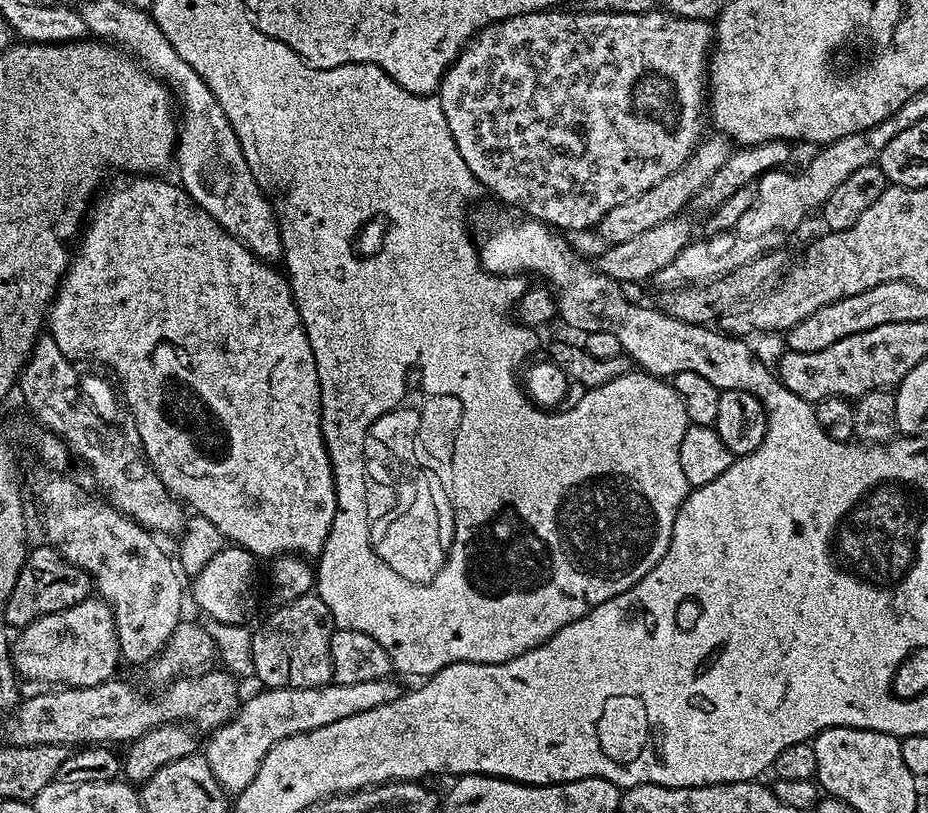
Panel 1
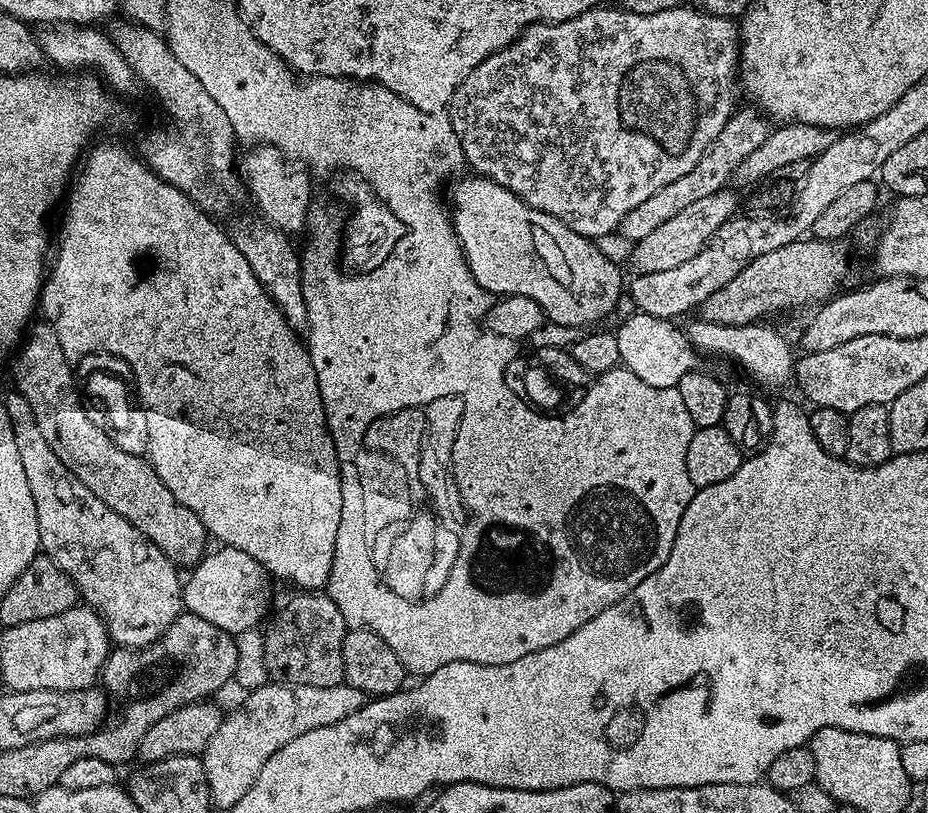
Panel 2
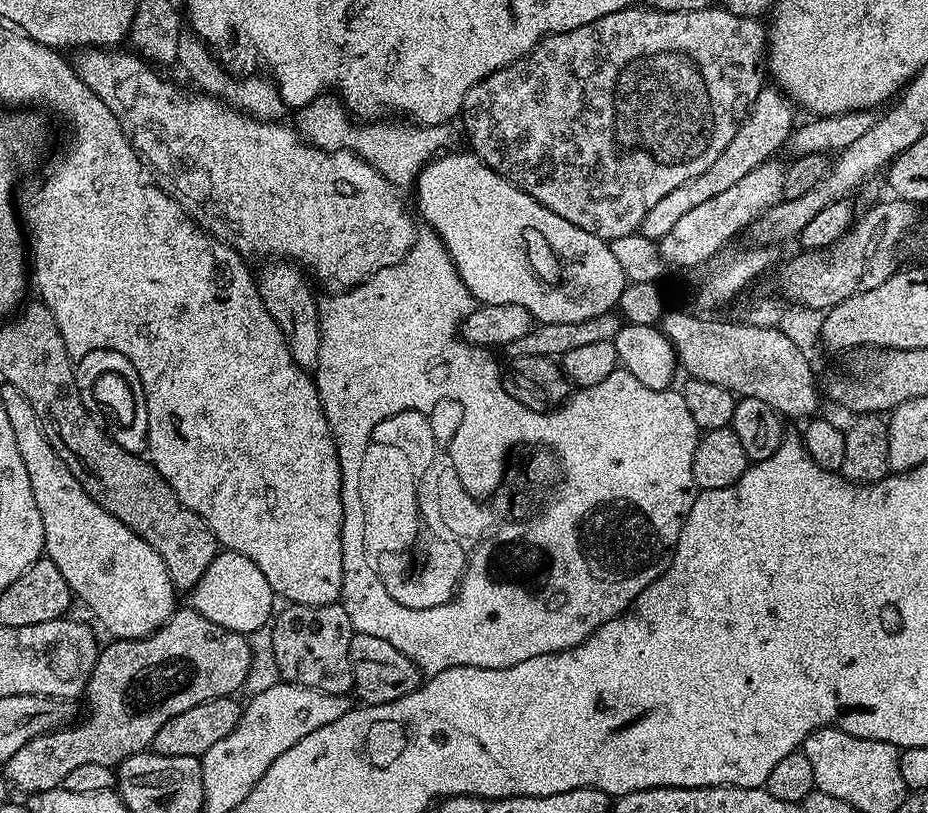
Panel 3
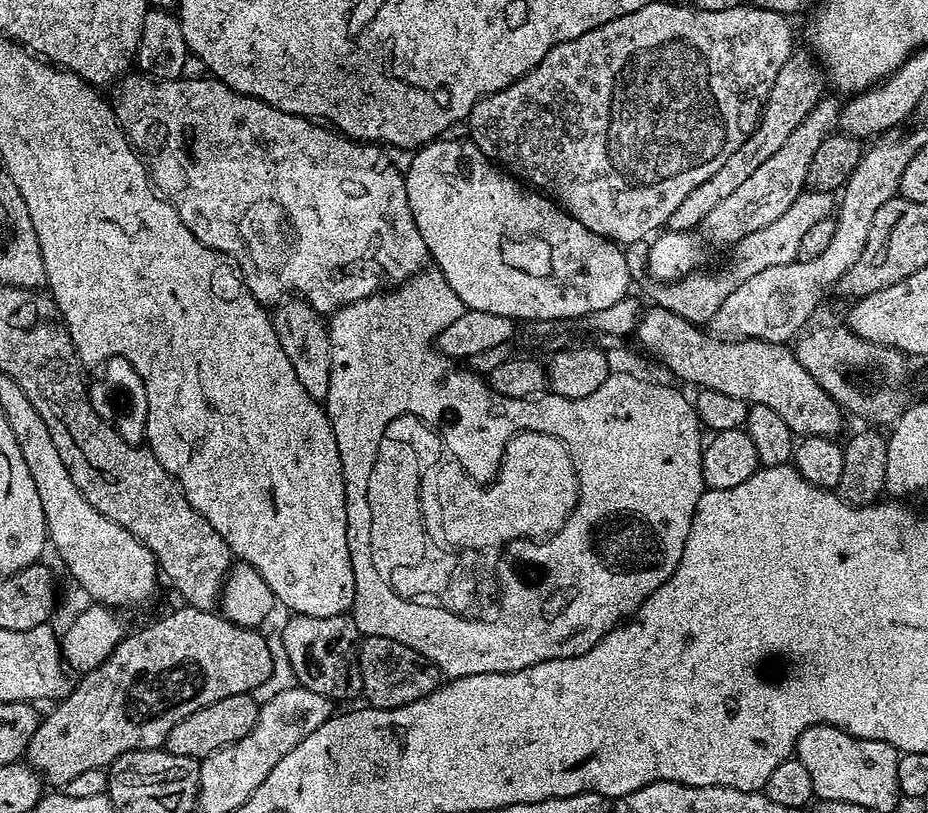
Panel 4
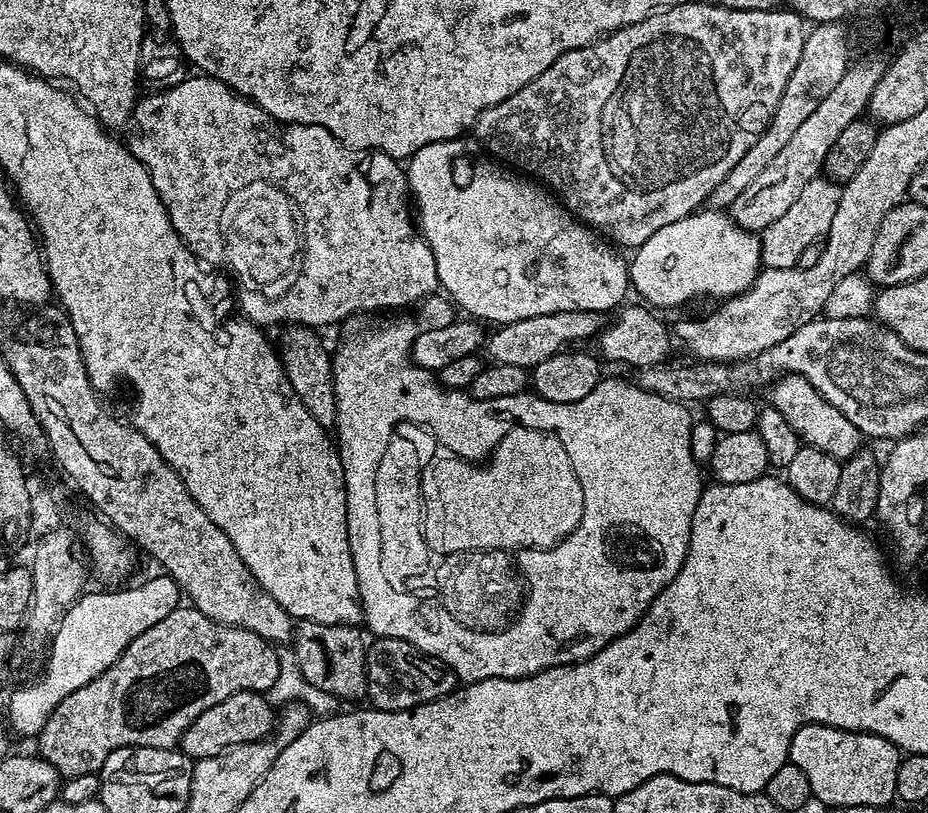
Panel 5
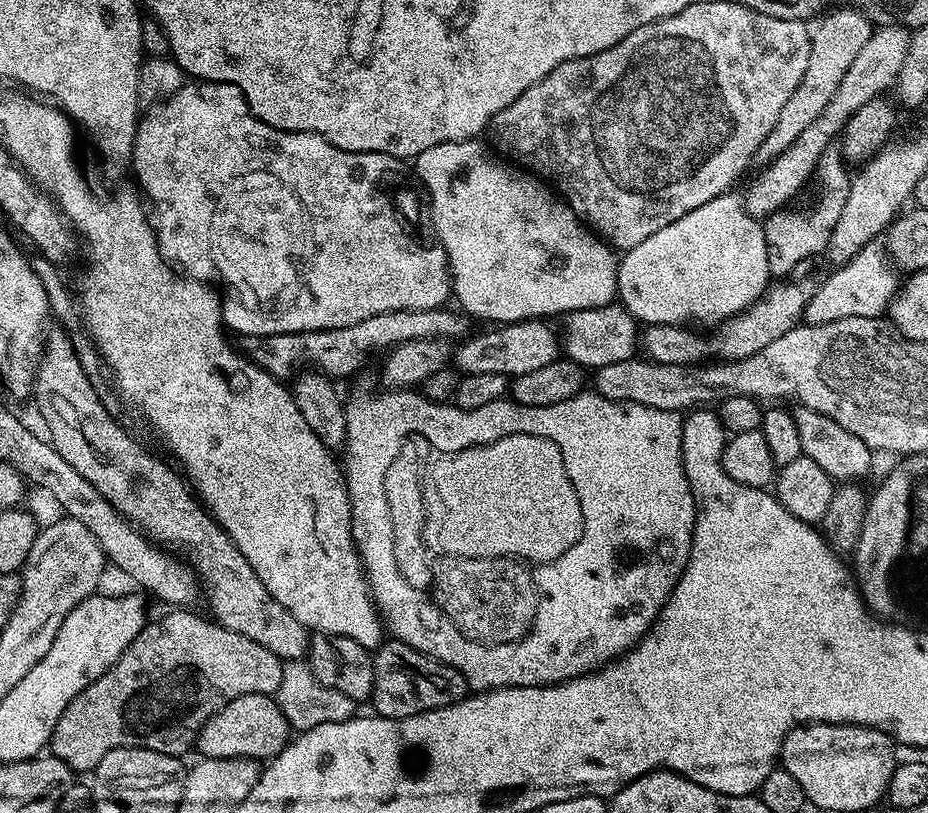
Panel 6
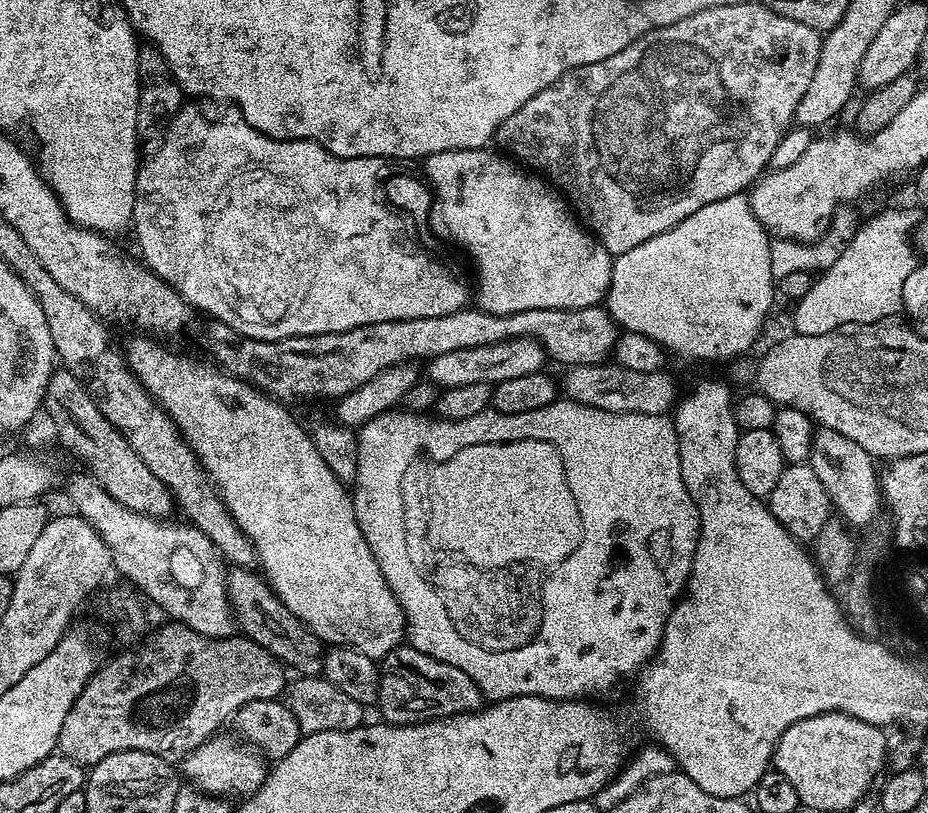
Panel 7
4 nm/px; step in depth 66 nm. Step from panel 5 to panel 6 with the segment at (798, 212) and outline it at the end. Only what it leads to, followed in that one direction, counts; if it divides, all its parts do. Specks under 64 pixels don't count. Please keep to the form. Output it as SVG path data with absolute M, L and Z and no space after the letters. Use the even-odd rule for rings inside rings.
M837 138L830 142L822 152L822 156L814 169L815 175L820 175L824 188L816 202L816 210L812 215L788 212L786 210L773 213L766 222L768 242L768 271L776 278L789 275L799 262L813 259L827 249L830 236L838 224L842 206L849 197L851 184L850 172L842 154L842 142ZM788 212L788 213L787 213ZM784 275L785 276L782 276Z

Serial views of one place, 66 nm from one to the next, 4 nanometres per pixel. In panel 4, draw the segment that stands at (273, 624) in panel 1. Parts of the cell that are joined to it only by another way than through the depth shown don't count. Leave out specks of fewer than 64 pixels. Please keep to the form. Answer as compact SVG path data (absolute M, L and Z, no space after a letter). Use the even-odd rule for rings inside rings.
M292 614L287 617L280 632L289 664L293 668L295 683L301 688L314 690L327 700L352 700L362 693L360 673L360 642L362 633L351 615L341 614L330 618L314 618Z

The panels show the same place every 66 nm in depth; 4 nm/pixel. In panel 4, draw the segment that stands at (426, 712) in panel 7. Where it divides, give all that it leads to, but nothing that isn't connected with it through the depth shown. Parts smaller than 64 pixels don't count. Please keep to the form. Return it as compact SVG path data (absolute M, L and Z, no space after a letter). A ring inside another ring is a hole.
M364 636L360 642L360 673L362 674L362 696L373 708L397 708L406 706L442 683L442 673L438 666L431 664L422 654L410 650L394 638Z

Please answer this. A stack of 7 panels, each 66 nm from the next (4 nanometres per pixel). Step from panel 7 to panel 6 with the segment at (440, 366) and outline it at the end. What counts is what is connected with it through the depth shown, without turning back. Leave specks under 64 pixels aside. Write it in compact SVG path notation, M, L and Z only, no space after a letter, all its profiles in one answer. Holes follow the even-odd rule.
M530 319L501 323L493 327L493 332L484 332L481 336L469 335L461 348L454 352L454 364L464 376L470 374L502 374L515 378L522 374L531 374L542 366L550 366L550 362L561 359L562 340L551 328L551 323L543 319Z

